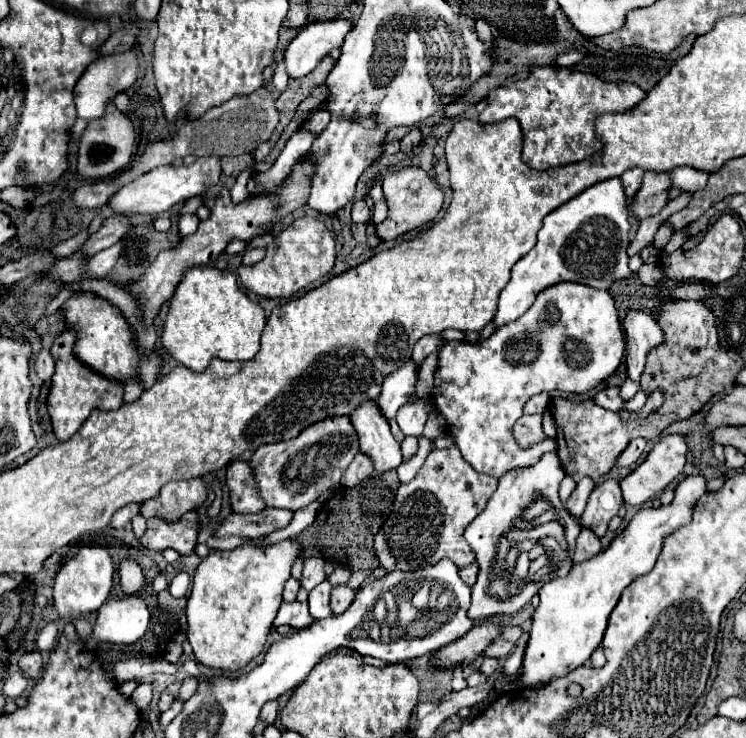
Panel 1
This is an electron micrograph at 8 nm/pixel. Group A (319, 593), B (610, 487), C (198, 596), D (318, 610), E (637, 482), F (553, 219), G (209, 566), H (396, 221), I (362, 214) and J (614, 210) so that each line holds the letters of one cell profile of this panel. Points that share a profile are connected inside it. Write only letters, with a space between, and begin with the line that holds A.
A D
B
C G
E
F J
H
I

